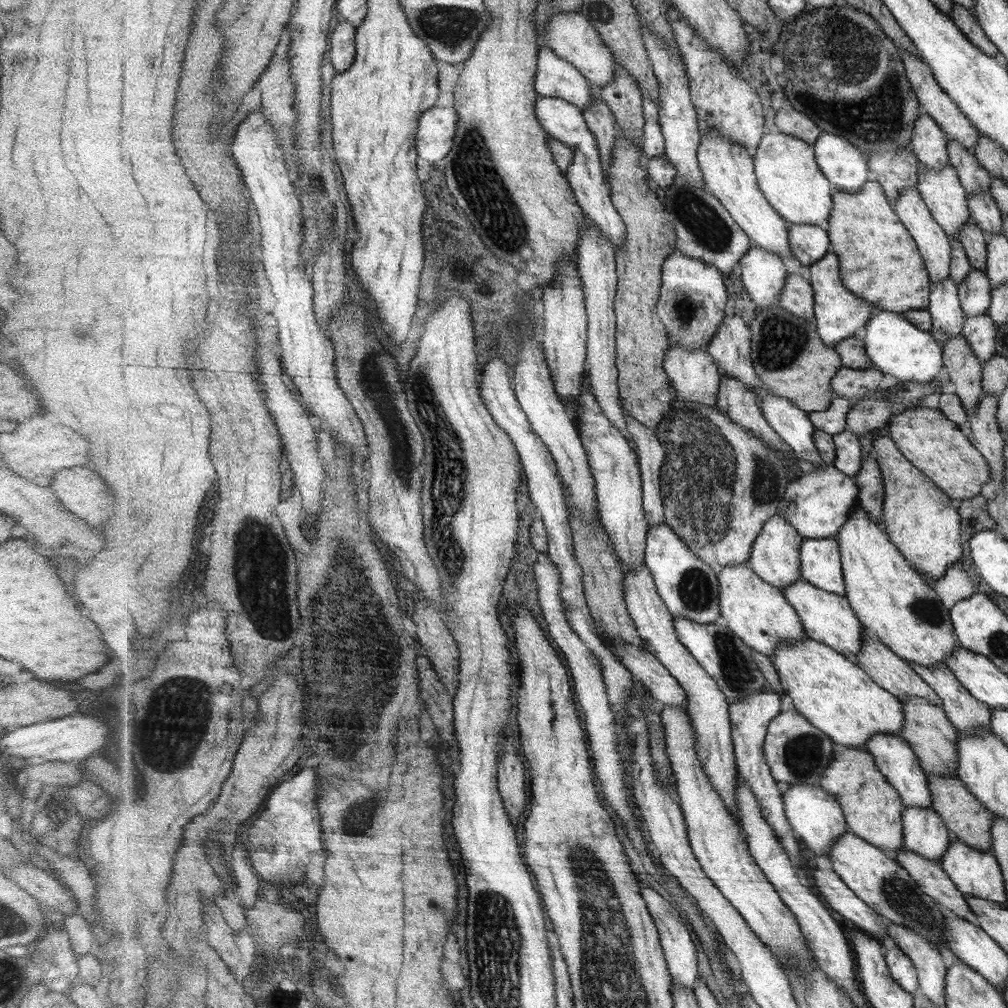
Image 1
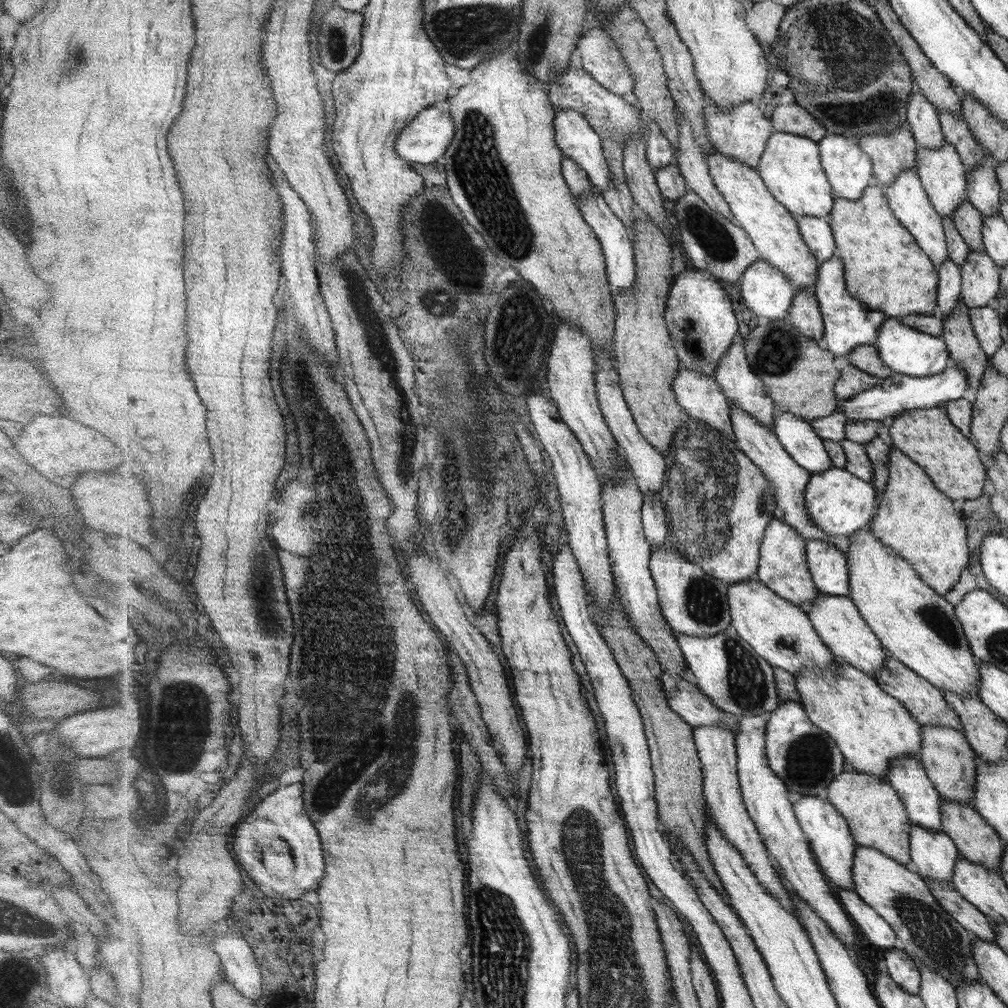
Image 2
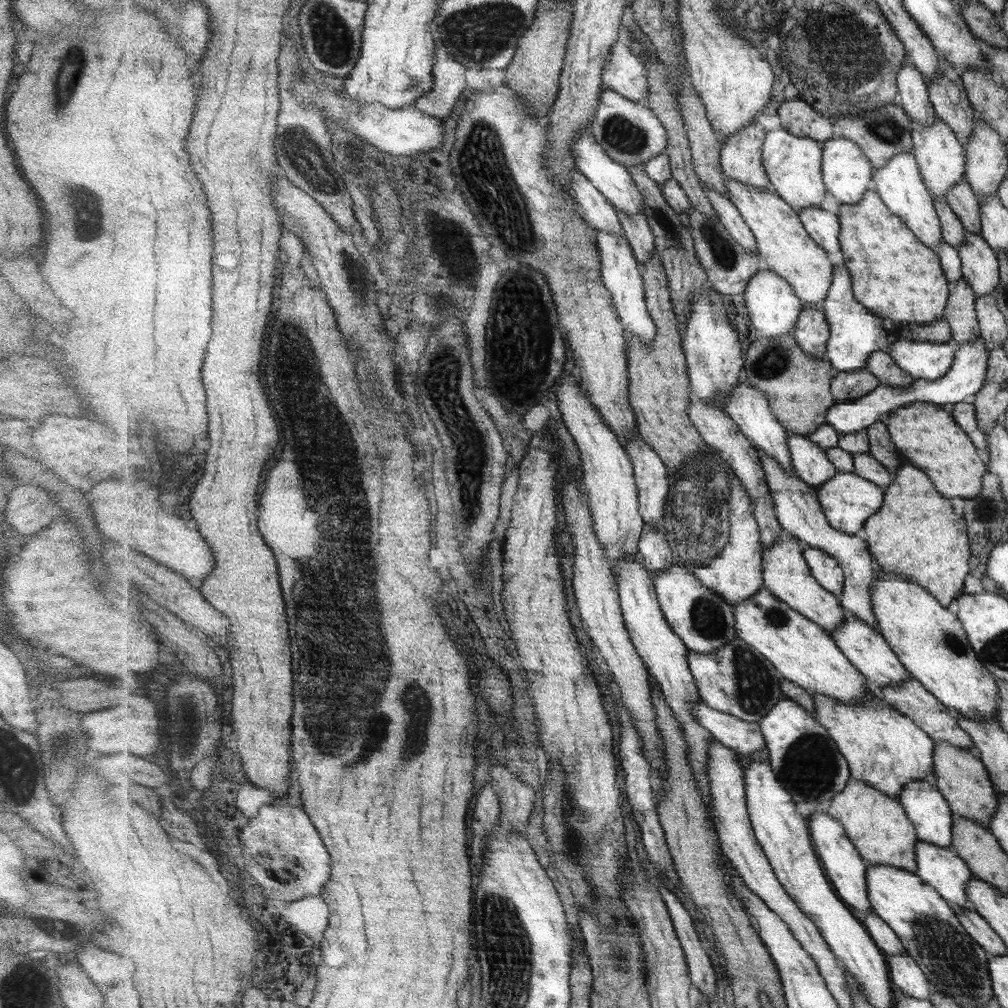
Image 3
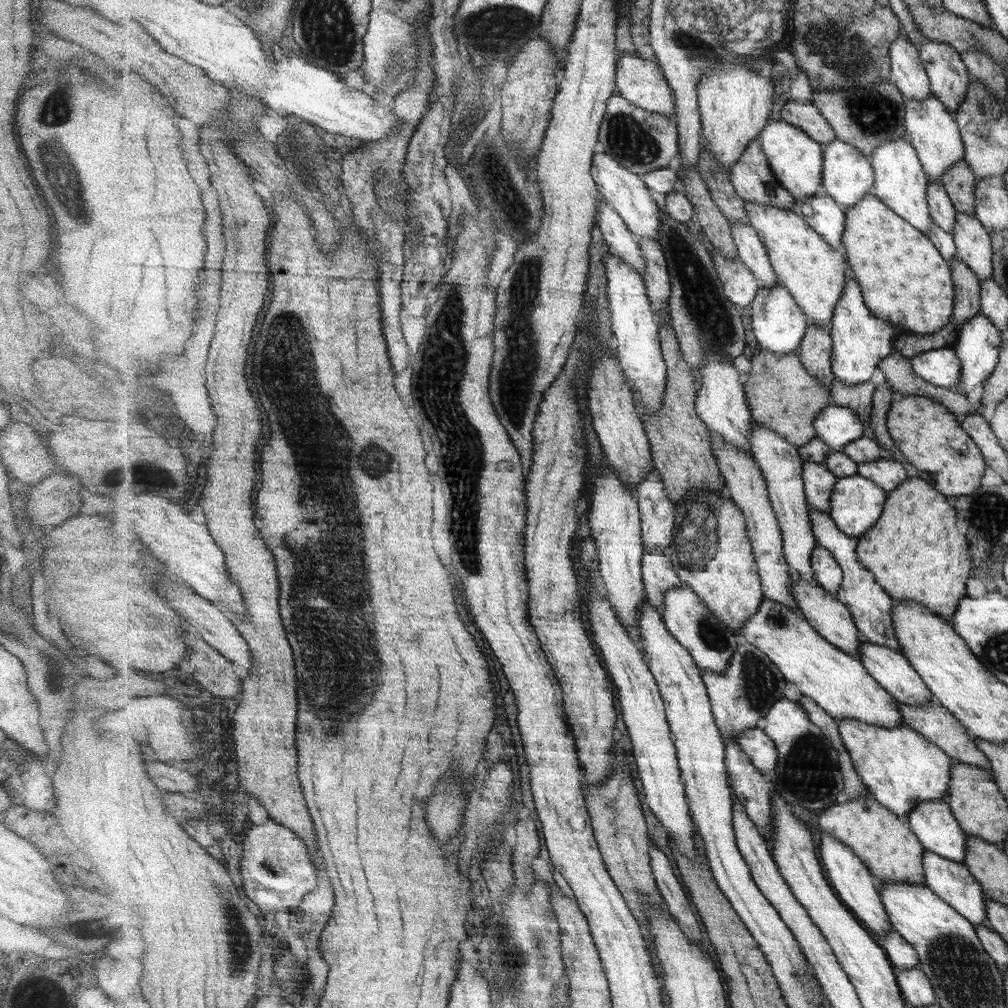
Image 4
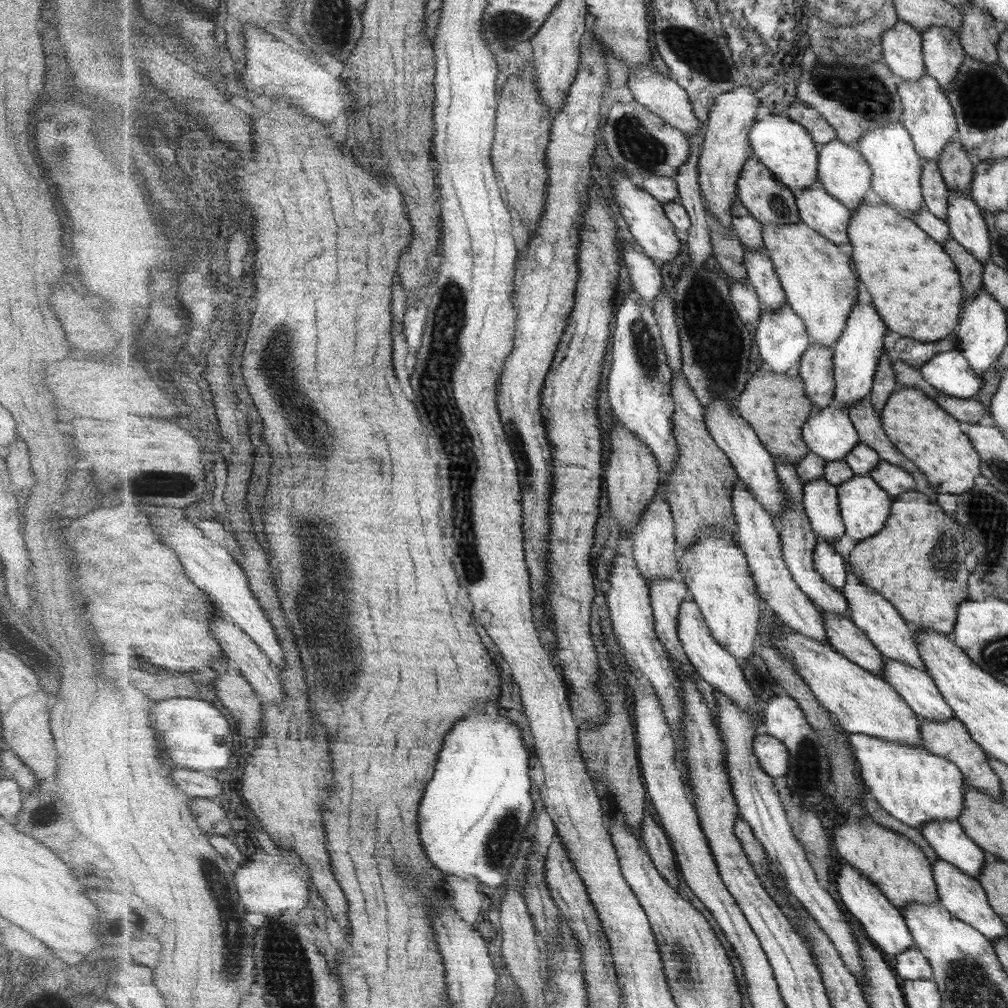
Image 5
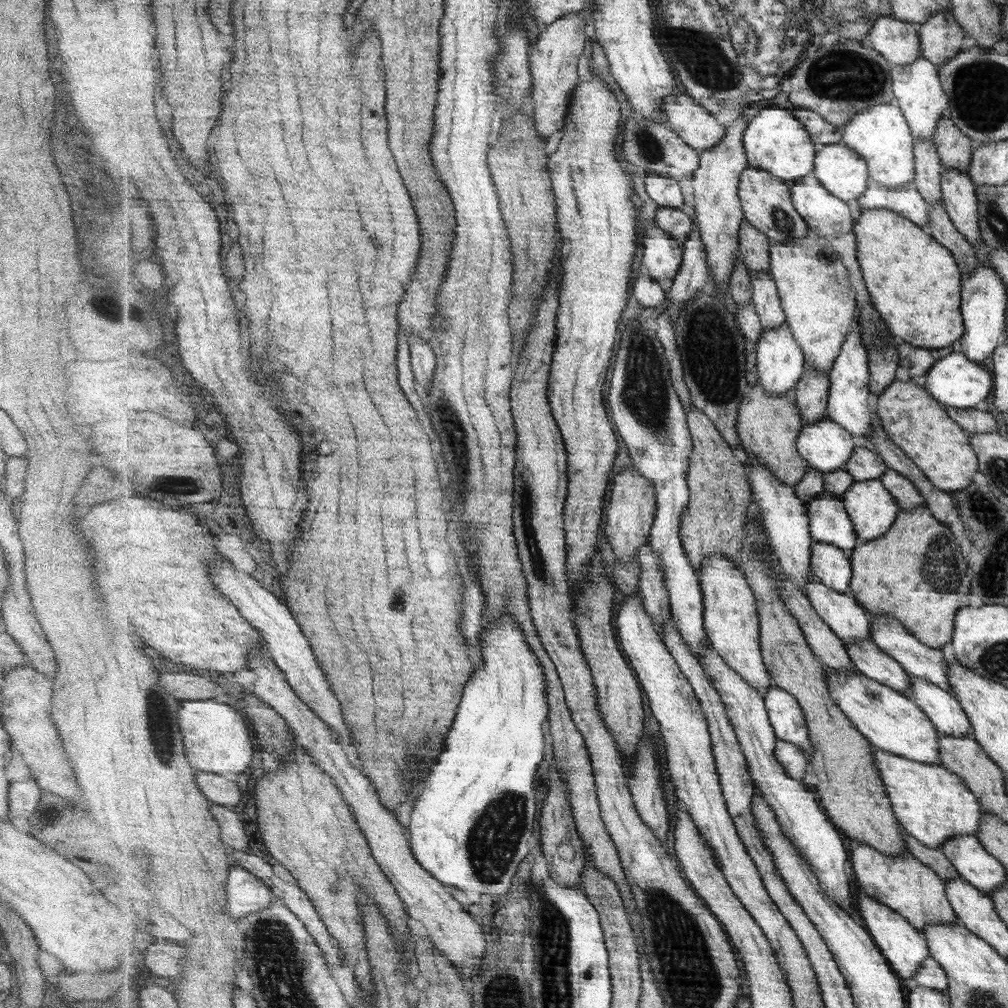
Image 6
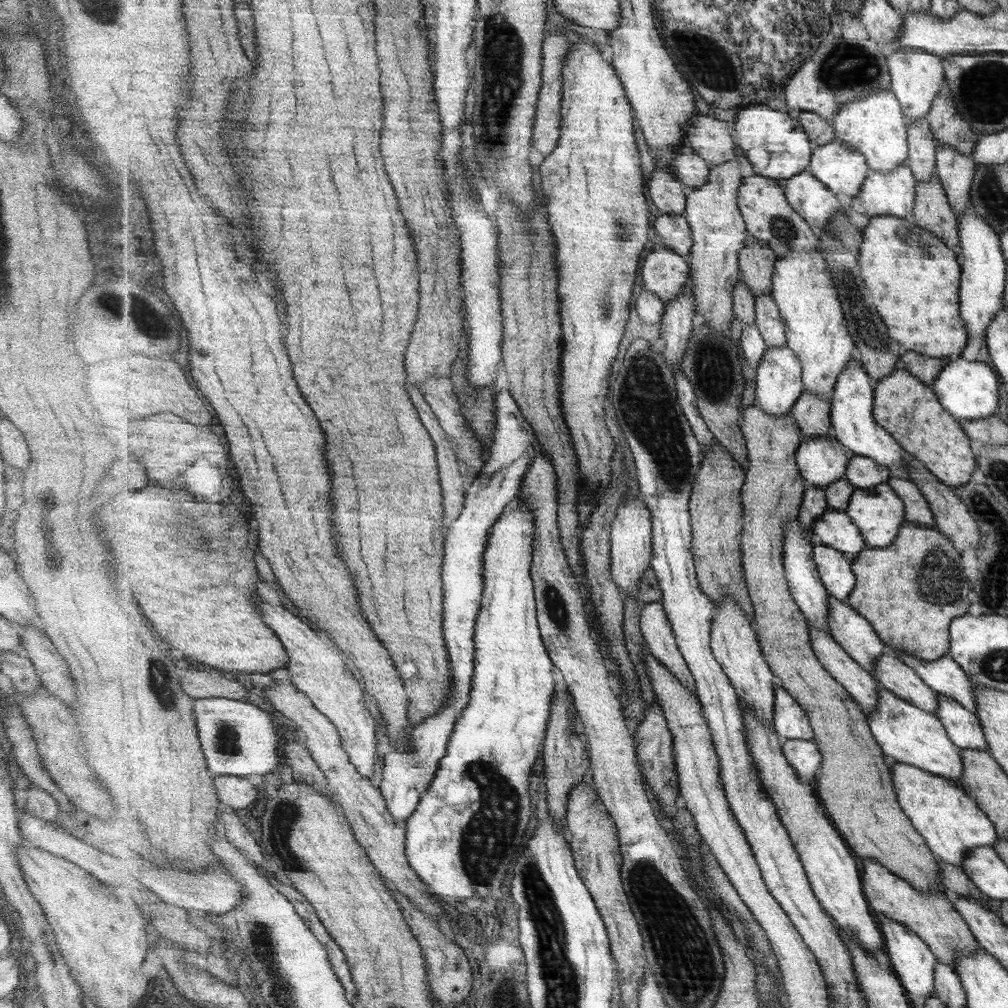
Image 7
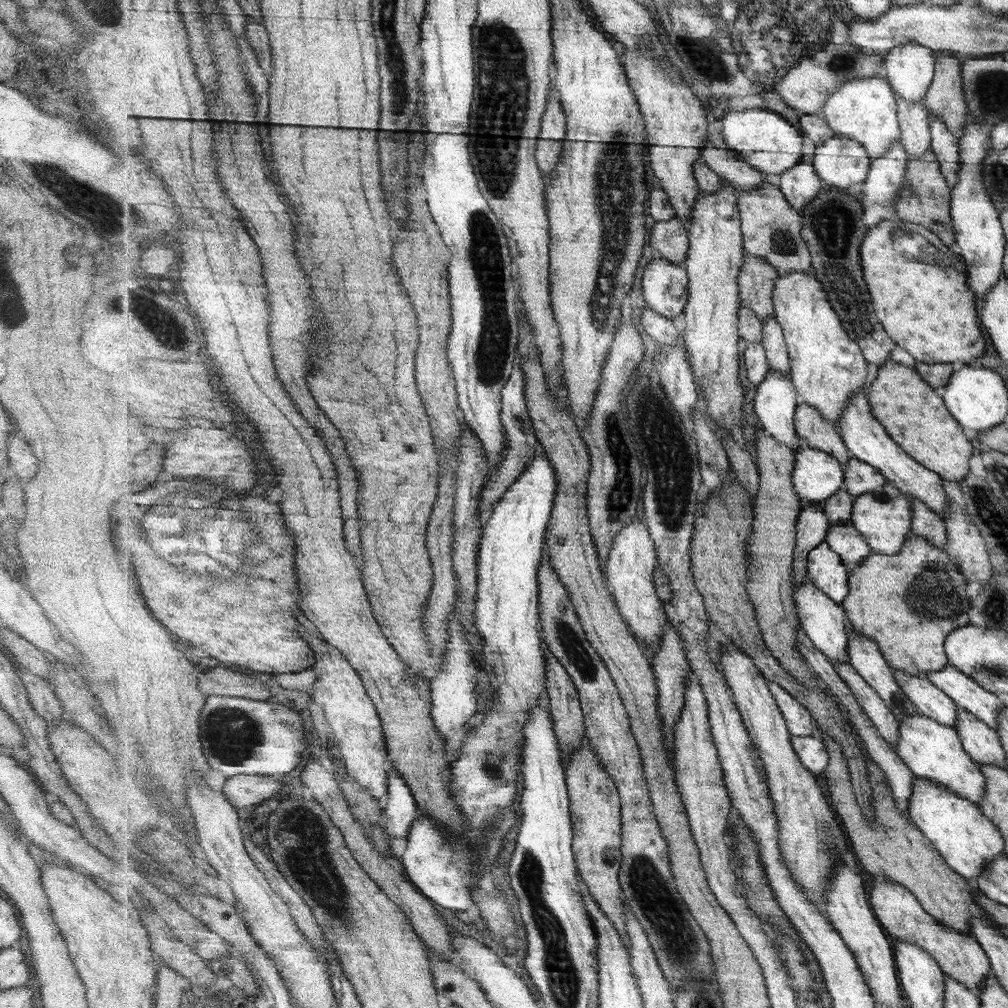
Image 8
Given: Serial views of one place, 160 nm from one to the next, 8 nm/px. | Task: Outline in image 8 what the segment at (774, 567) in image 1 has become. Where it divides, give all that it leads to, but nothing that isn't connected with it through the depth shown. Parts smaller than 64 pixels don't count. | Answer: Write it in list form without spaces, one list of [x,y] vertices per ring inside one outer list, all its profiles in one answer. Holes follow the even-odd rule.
[[[894,669],[894,677],[923,715],[956,728],[959,706],[927,676],[915,676],[903,669]]]

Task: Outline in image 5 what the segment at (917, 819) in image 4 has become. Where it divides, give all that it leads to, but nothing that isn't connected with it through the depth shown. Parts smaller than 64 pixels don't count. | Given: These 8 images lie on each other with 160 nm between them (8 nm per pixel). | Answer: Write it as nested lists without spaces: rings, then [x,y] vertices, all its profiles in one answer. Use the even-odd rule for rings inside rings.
[[[934,820],[926,822],[920,829],[941,859],[978,878],[987,852],[966,833],[958,820]]]

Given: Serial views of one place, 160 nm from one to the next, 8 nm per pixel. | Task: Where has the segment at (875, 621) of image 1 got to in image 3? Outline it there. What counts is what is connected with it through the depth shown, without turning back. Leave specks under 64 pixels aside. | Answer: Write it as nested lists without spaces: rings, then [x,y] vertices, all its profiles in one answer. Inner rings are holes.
[[[880,567],[876,571],[870,591],[878,630],[903,661],[910,676],[920,680],[955,714],[978,721],[996,719],[999,678],[979,660],[957,613],[951,612],[932,592],[909,577]]]

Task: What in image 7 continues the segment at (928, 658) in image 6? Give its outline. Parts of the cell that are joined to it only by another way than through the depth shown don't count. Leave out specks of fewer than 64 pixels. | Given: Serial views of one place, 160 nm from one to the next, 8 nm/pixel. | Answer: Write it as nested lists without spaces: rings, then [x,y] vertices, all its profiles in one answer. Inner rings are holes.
[[[899,651],[890,653],[895,654],[905,664],[914,668],[915,672],[937,693],[946,694],[958,700],[976,714],[977,703],[974,695],[976,683],[953,657],[947,654],[939,660],[928,661],[911,653],[900,653]]]

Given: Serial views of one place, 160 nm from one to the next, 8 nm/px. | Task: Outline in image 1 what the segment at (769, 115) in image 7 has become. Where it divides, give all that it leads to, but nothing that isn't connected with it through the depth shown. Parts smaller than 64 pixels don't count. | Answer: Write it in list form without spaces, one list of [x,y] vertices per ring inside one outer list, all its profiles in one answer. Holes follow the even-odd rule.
[[[779,132],[763,136],[754,153],[758,183],[771,206],[790,224],[814,224],[828,231],[837,187],[823,174],[814,146]]]

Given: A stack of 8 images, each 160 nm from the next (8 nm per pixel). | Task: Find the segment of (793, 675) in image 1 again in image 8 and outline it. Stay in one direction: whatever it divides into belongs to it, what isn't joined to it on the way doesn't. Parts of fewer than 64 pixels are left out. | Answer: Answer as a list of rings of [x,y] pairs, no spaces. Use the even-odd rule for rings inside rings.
[[[915,776],[908,814],[925,836],[935,843],[947,864],[969,880],[981,875],[992,860],[1005,855],[1003,833],[982,808],[975,801],[960,797],[934,780]]]

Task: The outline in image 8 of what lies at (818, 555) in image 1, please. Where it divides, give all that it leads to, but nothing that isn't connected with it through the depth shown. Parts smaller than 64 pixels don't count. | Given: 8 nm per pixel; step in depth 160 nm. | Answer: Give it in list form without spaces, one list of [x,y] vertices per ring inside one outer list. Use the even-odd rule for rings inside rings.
[[[826,541],[808,555],[807,574],[837,603],[842,603],[850,594],[850,571]]]

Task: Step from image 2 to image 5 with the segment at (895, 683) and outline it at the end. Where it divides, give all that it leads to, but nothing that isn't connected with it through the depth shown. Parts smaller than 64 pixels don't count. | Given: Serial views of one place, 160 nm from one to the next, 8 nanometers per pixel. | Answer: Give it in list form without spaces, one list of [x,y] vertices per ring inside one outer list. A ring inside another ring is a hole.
[[[950,718],[949,720],[936,721],[931,719],[922,719],[922,746],[928,748],[931,752],[941,755],[951,762],[955,762],[958,768],[966,777],[966,784],[973,785],[975,788],[981,789],[983,792],[991,793],[997,800],[1006,800],[1004,790],[1002,789],[1002,780],[998,773],[991,765],[990,755],[986,749],[982,747],[971,736],[966,724],[958,718]]]

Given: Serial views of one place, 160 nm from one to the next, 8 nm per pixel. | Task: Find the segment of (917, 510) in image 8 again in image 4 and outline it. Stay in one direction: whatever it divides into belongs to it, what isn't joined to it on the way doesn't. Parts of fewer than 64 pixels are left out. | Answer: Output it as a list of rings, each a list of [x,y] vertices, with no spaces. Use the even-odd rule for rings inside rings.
[[[886,456],[870,463],[859,464],[858,475],[873,480],[887,492],[897,490],[909,478],[903,464],[893,462]]]

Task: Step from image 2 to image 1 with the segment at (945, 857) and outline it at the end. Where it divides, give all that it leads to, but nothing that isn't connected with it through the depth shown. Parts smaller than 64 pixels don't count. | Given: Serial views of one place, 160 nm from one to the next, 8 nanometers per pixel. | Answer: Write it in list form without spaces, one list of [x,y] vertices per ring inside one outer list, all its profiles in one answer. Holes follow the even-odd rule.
[[[906,806],[902,815],[905,848],[940,862],[953,840],[943,817],[933,807]]]

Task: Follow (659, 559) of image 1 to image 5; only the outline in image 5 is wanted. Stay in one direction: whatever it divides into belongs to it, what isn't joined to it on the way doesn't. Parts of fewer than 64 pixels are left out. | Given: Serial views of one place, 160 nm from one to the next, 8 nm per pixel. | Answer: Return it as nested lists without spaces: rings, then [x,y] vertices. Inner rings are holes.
[[[694,599],[684,600],[681,603],[679,612],[679,638],[683,643],[683,648],[696,668],[696,671],[715,689],[724,692],[730,699],[733,699],[742,709],[755,715],[758,719],[763,719],[758,698],[755,696],[746,673],[742,669],[738,658],[723,644],[719,642],[709,629],[700,606]]]

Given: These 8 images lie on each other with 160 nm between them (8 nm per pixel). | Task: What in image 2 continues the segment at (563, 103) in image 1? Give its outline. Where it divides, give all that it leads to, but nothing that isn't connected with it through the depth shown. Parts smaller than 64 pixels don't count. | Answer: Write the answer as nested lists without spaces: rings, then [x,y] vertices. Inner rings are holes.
[[[559,109],[554,118],[556,142],[566,157],[574,158],[588,172],[602,192],[610,185],[610,168],[604,155],[603,138],[585,115],[573,109]]]

